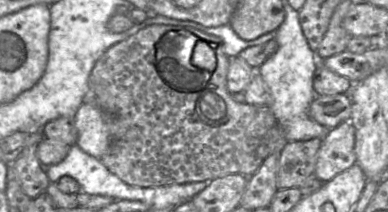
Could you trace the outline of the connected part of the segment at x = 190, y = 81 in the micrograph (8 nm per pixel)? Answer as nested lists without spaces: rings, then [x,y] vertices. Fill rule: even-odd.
[[[154,24],[147,26],[126,40],[120,41],[108,48],[97,60],[90,73],[89,94],[86,100],[92,102],[98,107],[104,116],[123,123],[124,135],[119,139],[115,139],[111,143],[108,151],[99,160],[101,160],[112,174],[115,174],[123,182],[138,187],[158,187],[172,184],[212,181],[229,174],[242,174],[246,177],[252,176],[269,155],[280,153],[288,141],[284,137],[282,128],[269,106],[239,103],[233,99],[232,94],[227,88],[229,59],[230,58],[224,53],[222,40],[219,37],[206,34],[192,27],[171,25]],[[199,40],[207,42],[215,49],[217,66],[212,73],[206,70],[201,70],[192,64],[192,53]]]

